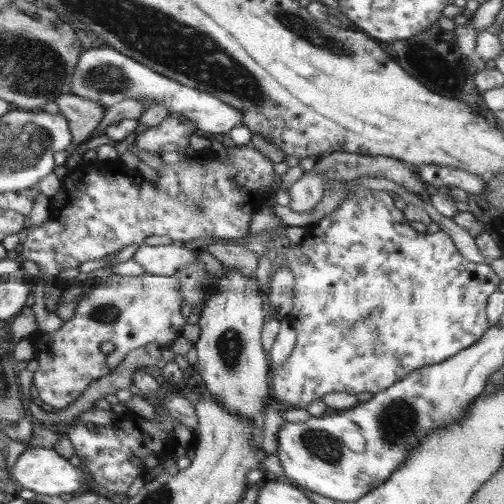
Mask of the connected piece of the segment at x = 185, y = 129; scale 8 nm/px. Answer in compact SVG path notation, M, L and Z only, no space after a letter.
M170 114L154 128L140 129L135 144L146 152L176 152L181 148L190 148L189 137L196 133L196 130L195 122L179 114Z

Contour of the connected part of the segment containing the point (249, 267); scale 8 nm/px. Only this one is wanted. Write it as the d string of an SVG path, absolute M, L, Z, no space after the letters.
M212 243L206 249L226 269L236 270L236 272L240 272L246 277L256 277L258 256L256 253L247 250L248 248L244 245Z

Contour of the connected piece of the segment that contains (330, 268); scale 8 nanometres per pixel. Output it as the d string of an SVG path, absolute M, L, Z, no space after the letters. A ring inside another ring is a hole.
M364 186L352 187L346 200L336 210L326 214L316 224L308 224L303 228L306 233L302 242L296 243L294 247L283 244L279 253L278 265L288 266L288 270L294 274L295 278L292 310L286 319L296 331L296 345L290 357L280 367L272 368L270 373L271 398L279 408L306 408L311 402L321 400L323 396L331 392L347 392L356 395L359 392L377 393L383 391L419 368L444 362L461 350L472 347L480 341L484 332L491 328L487 319L486 305L489 296L499 290L500 278L496 276L488 264L476 264L476 262L466 260L457 251L446 232L440 230L435 234L428 234L413 230L404 218L404 213L395 208L393 200L384 190L370 190ZM301 256L307 256L308 262L302 264L300 262Z

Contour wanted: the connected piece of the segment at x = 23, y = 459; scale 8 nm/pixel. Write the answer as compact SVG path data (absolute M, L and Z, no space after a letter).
M30 447L18 455L15 464L11 464L11 473L24 488L50 496L62 493L76 495L76 490L86 480L82 466L74 468L54 450L40 447Z

